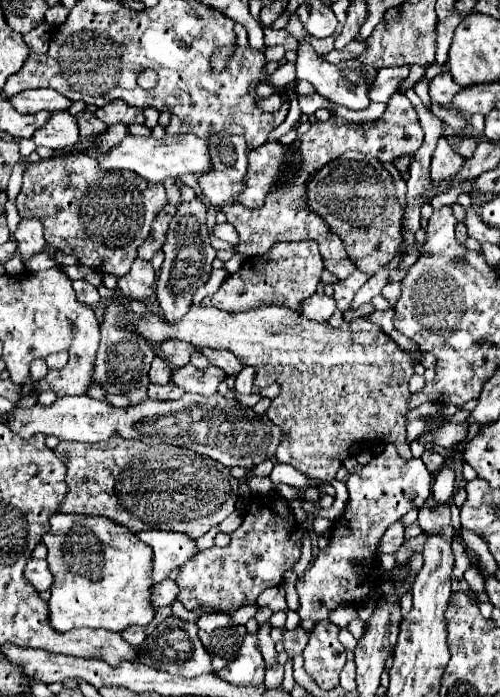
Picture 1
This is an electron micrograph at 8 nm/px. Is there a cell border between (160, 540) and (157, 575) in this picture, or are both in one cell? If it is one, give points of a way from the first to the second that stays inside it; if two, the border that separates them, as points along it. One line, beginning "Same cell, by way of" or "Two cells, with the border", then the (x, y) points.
Same cell, by way of (160, 558)

